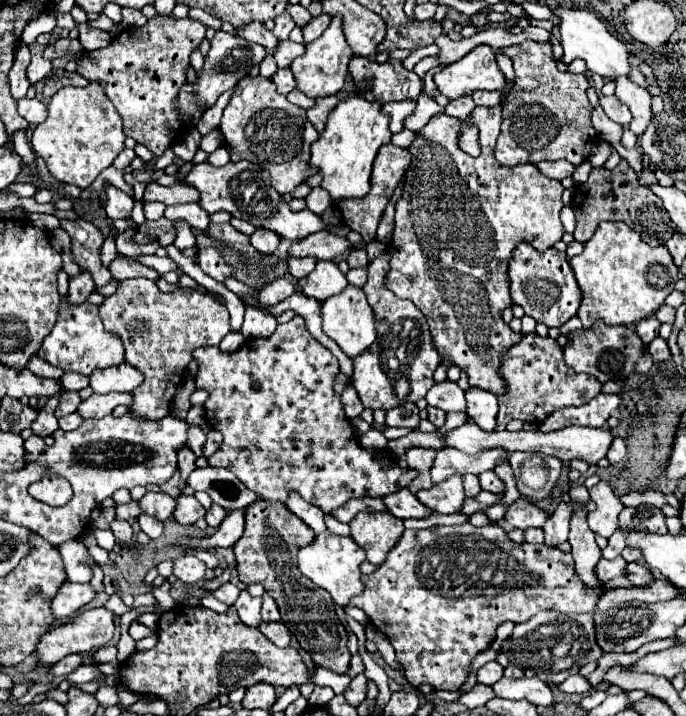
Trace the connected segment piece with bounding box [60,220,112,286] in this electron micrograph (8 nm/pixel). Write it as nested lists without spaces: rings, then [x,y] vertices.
[[[62,220],[60,224],[72,238],[72,258],[74,262],[78,262],[80,270],[88,272],[96,286],[108,284],[112,274],[108,268],[102,266],[98,256],[104,242],[102,232],[92,222],[84,222],[84,220],[76,220],[76,222]]]

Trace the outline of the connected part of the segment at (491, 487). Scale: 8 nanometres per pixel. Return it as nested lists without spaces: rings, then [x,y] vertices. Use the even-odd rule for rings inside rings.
[[[492,470],[480,474],[480,484],[482,484],[482,490],[488,490],[488,492],[504,492],[504,482]]]

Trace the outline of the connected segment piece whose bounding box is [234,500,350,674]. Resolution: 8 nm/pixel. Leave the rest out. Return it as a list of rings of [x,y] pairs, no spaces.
[[[256,500],[248,508],[246,514],[246,530],[244,536],[236,542],[236,562],[238,574],[244,584],[258,582],[264,590],[276,600],[282,622],[288,624],[290,632],[298,638],[300,646],[312,654],[312,660],[332,672],[346,674],[348,672],[348,632],[344,624],[338,620],[334,602],[322,588],[316,588],[306,576],[300,576],[296,554],[298,548],[310,544],[314,540],[312,528],[308,528],[296,514],[292,514],[280,502],[264,502]]]

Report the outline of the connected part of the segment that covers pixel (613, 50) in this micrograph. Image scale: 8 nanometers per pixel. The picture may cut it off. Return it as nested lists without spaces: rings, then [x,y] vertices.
[[[556,8],[554,14],[560,18],[560,32],[562,32],[562,46],[564,46],[564,62],[572,62],[574,58],[582,58],[590,72],[600,74],[604,78],[620,78],[630,76],[630,64],[624,42],[614,38],[606,24],[588,10],[570,10],[570,8]]]

